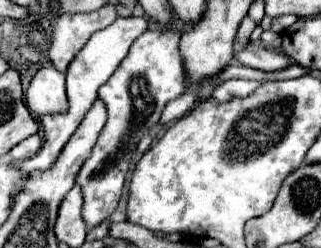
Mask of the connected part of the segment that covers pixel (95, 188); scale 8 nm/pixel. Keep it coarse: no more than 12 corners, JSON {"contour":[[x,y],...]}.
{"contour":[[177,30],[143,32],[99,90],[109,118],[77,184],[95,228],[137,142],[187,90]]}

